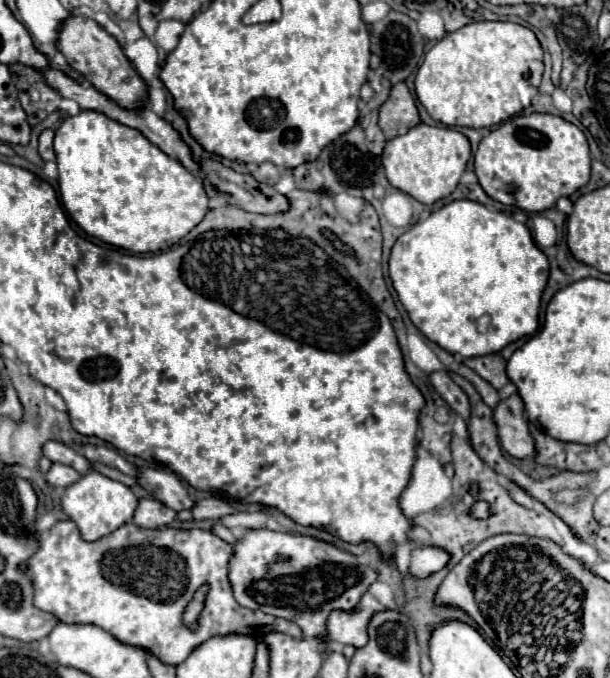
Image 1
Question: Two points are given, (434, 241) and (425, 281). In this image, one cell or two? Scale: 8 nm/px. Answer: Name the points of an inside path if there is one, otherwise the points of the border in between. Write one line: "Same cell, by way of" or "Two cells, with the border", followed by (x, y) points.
Same cell, by way of (430, 261)

